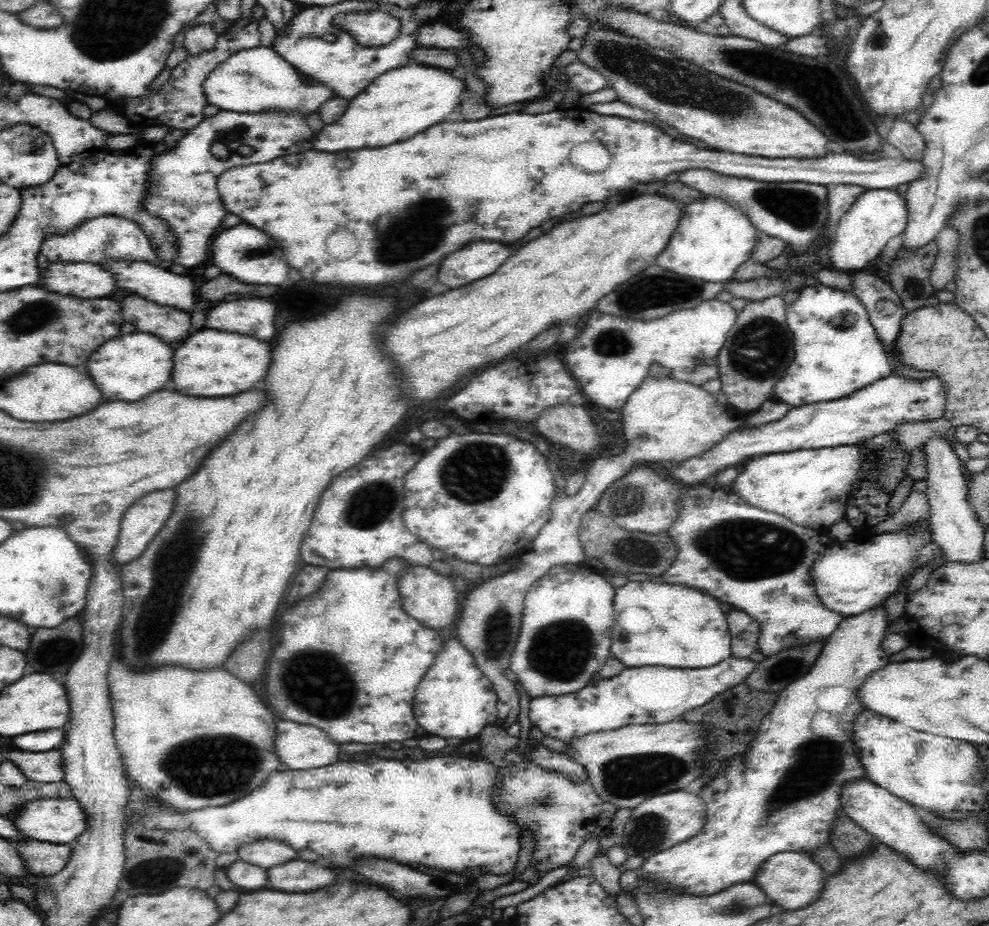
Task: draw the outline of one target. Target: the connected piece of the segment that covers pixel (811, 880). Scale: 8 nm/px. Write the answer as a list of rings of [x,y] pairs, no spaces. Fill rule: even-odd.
[[[783,852],[772,855],[755,874],[755,882],[768,895],[776,908],[784,910],[798,910],[818,900],[820,892],[824,890],[823,868],[812,855],[806,853]]]

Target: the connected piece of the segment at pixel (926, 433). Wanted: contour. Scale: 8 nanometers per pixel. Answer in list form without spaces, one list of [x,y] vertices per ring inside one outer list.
[[[942,417],[935,421],[904,423],[894,433],[903,450],[910,452],[925,445],[928,439],[945,435],[950,427],[950,422]]]

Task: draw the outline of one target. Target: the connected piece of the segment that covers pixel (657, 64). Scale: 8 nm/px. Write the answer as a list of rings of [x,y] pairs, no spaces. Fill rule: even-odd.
[[[598,24],[588,26],[581,37],[585,41],[576,51],[578,62],[604,76],[606,86],[616,92],[616,99],[628,107],[650,114],[658,123],[664,123],[686,137],[706,142],[714,151],[728,151],[762,158],[816,158],[828,153],[828,138],[796,110],[744,85],[737,84],[698,68],[670,55],[666,50],[654,48],[640,39],[626,36]]]

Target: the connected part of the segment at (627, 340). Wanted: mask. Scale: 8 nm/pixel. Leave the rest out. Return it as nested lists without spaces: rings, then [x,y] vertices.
[[[710,299],[702,302],[696,308],[678,310],[667,314],[652,322],[629,322],[628,320],[617,319],[610,314],[600,314],[600,312],[590,312],[588,314],[588,324],[584,332],[568,344],[566,354],[564,354],[564,364],[568,366],[572,378],[579,383],[580,392],[585,399],[602,408],[611,411],[621,411],[628,397],[642,384],[642,381],[650,376],[653,365],[660,365],[666,369],[666,373],[676,381],[690,383],[694,386],[702,387],[706,382],[718,376],[717,368],[707,363],[706,360],[714,358],[718,350],[722,348],[726,340],[728,331],[736,324],[738,310],[732,308],[728,302],[719,299]]]

